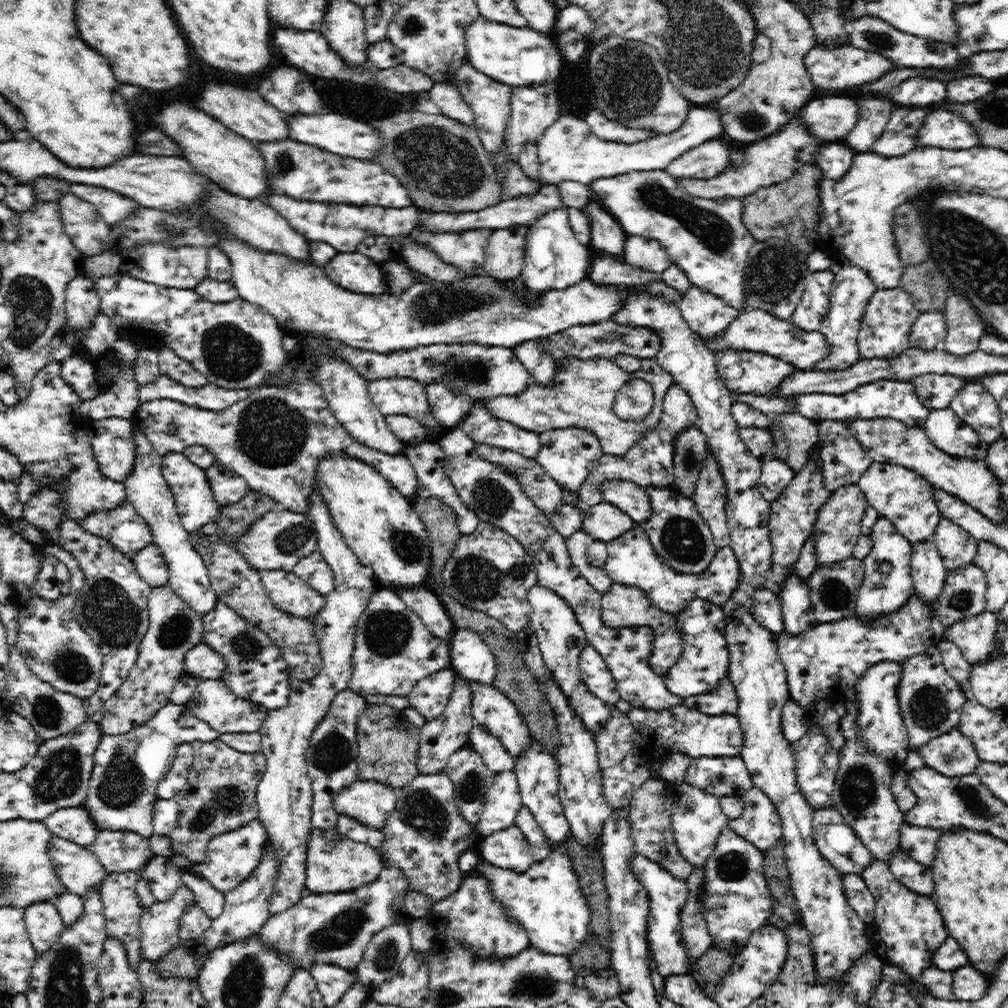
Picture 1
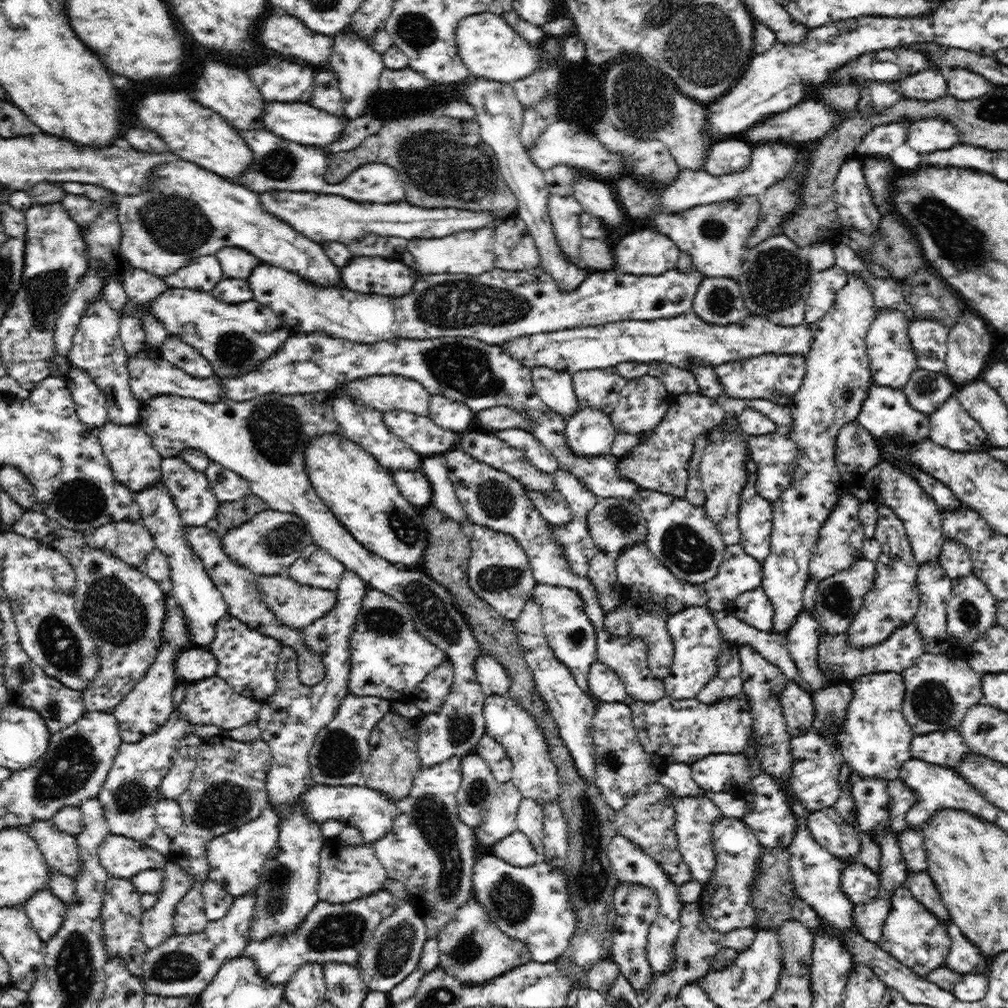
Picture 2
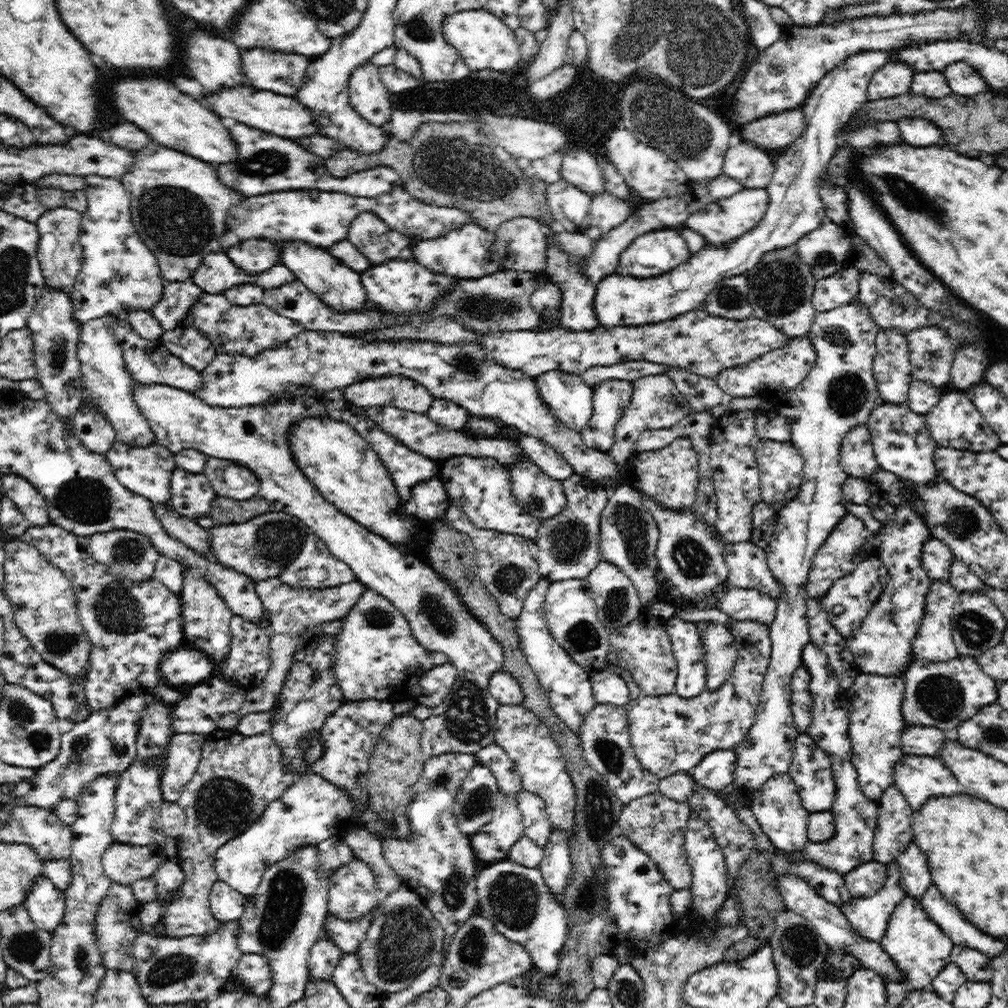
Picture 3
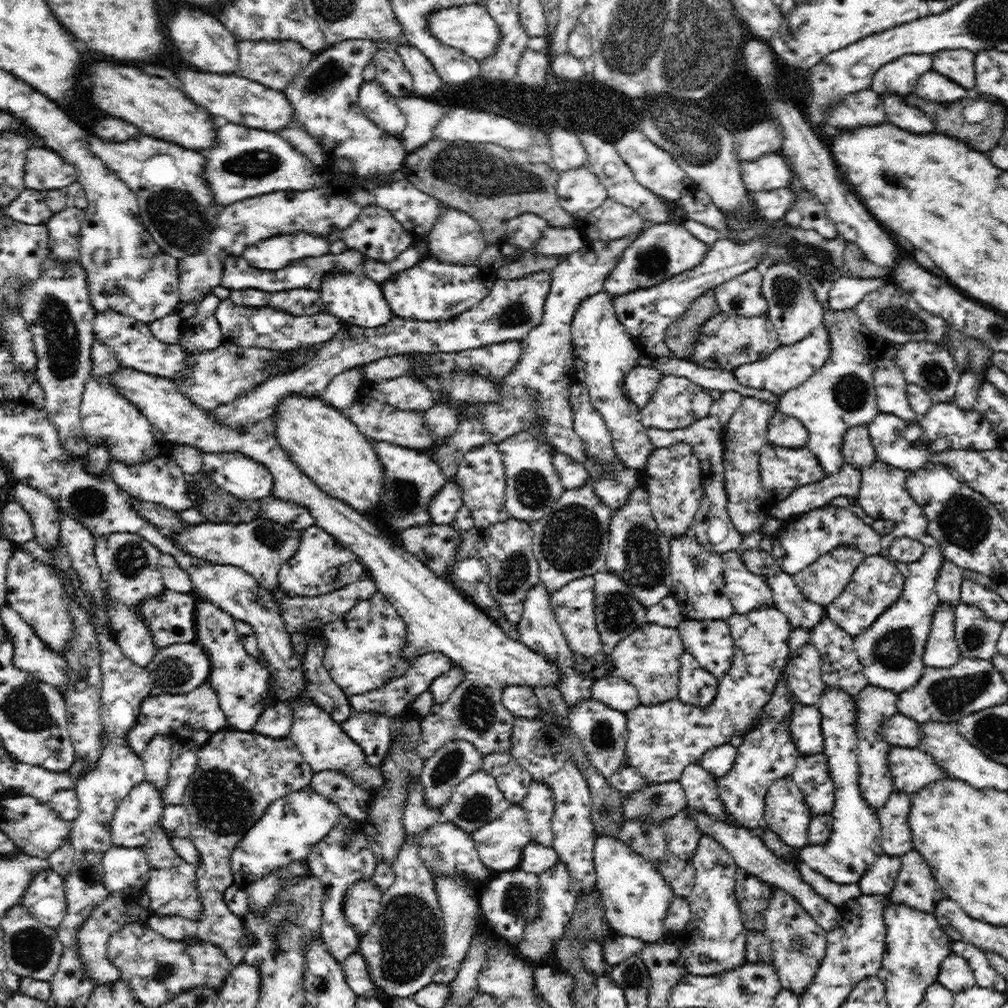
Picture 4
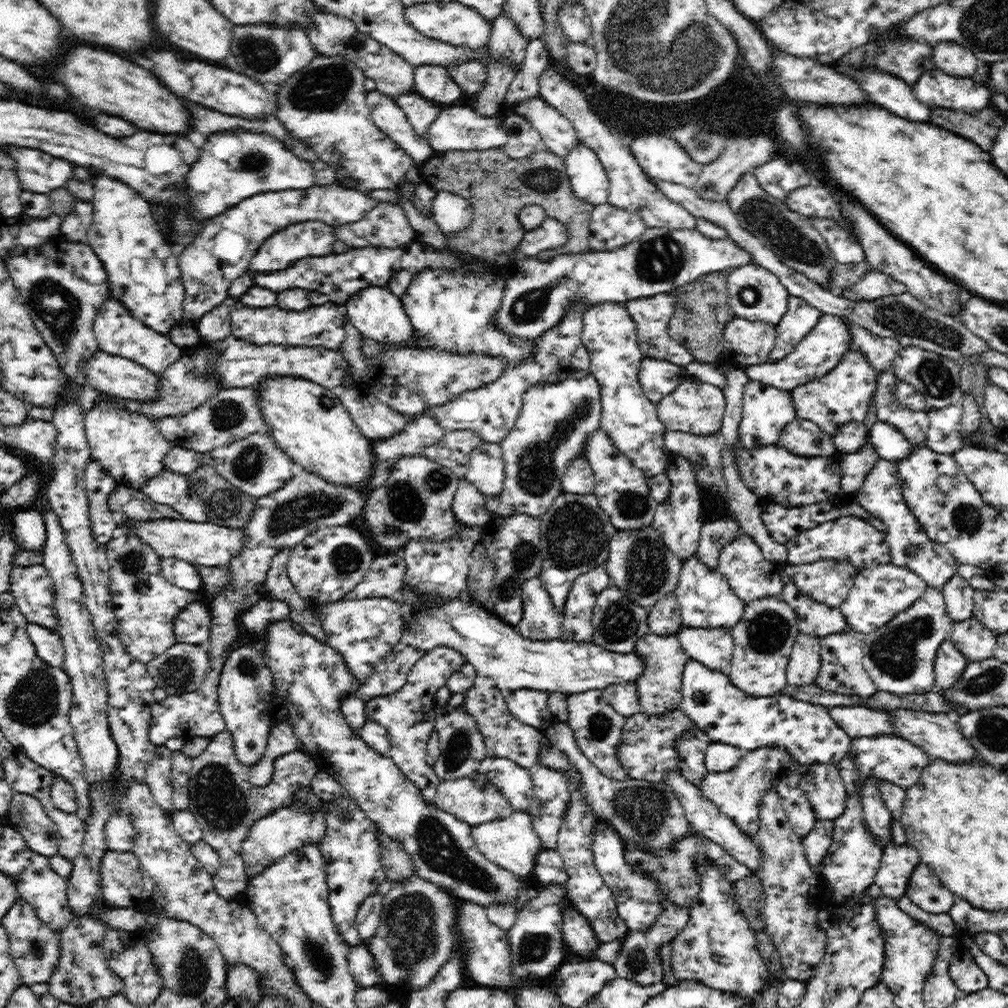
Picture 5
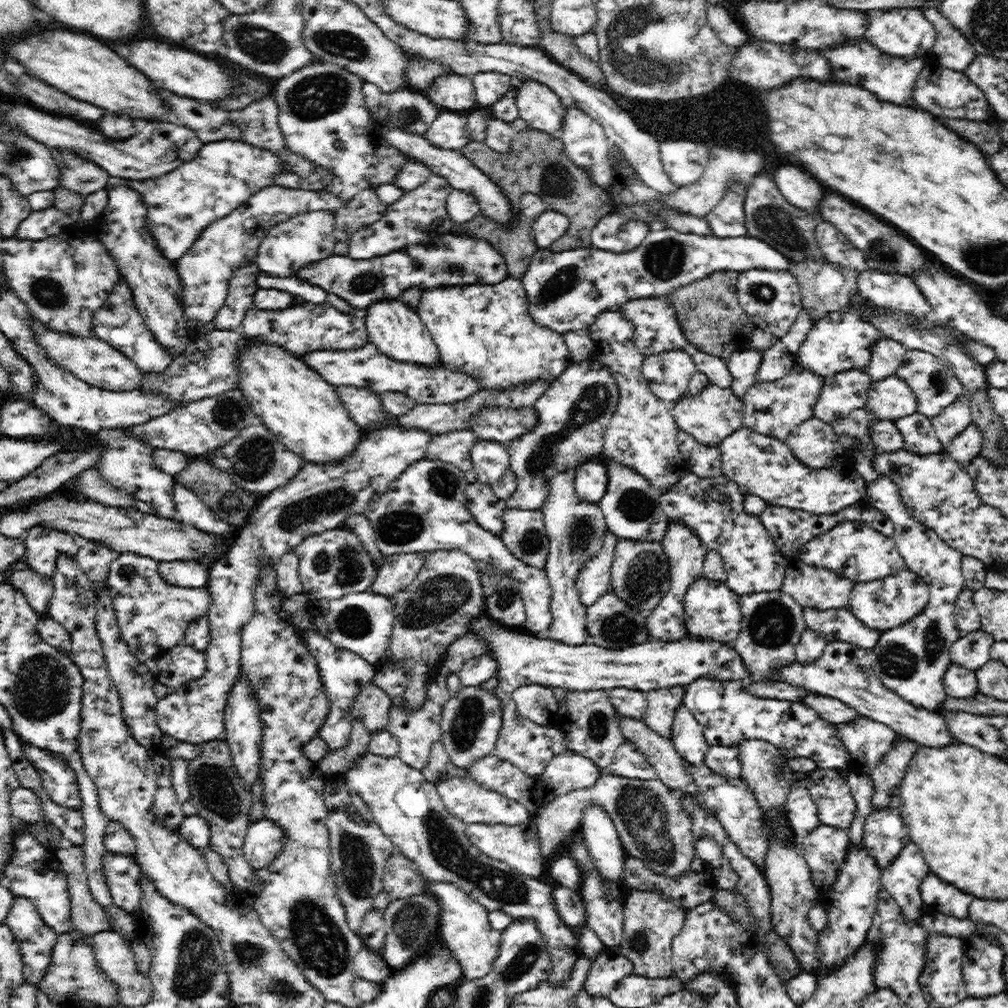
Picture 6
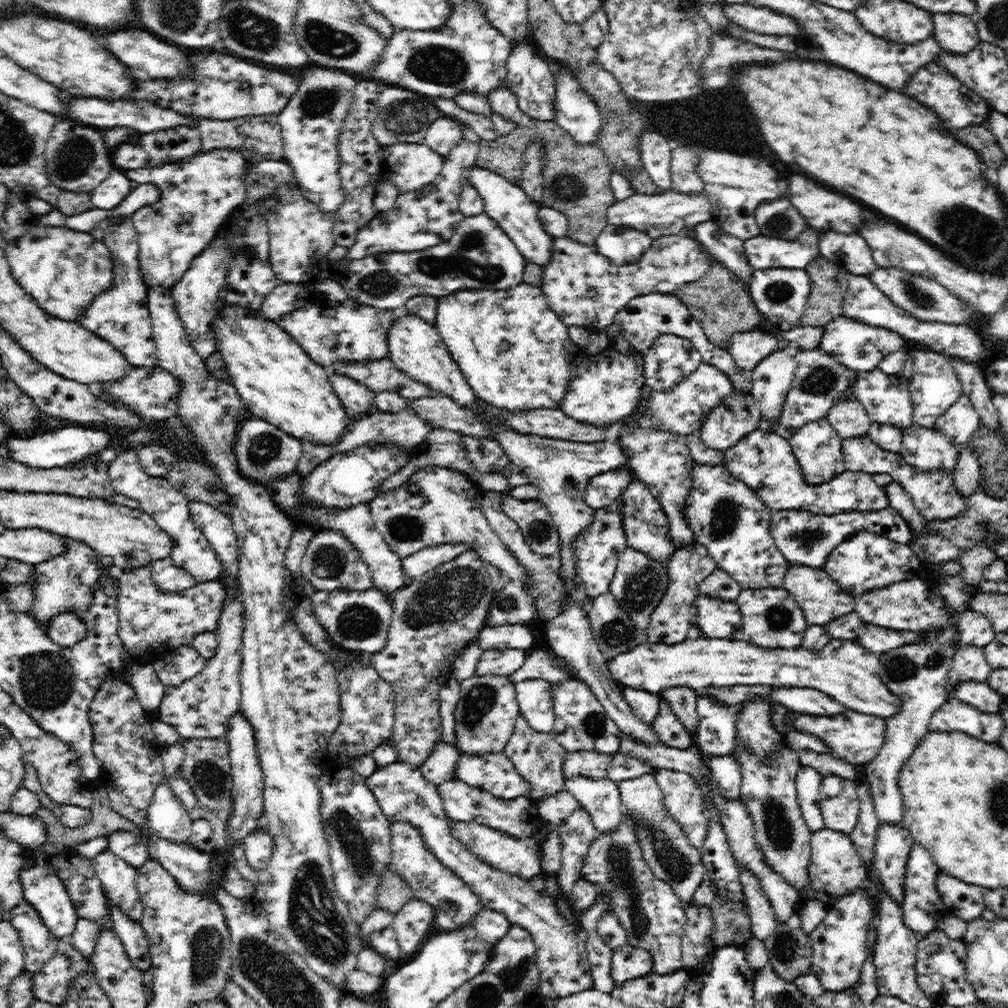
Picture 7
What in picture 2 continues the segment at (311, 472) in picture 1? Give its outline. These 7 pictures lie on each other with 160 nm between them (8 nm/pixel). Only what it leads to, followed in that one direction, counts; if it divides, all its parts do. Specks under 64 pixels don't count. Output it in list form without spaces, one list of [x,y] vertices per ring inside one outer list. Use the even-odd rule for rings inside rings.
[[[322,391],[298,395],[270,393],[245,401],[226,398],[214,404],[175,394],[160,394],[141,402],[140,419],[135,425],[150,436],[163,458],[176,457],[180,451],[192,448],[204,452],[211,462],[238,473],[249,482],[251,494],[260,497],[270,509],[302,518],[313,542],[356,573],[368,588],[385,592],[413,613],[416,631],[446,652],[455,672],[442,708],[418,719],[419,759],[423,767],[430,768],[452,756],[473,754],[478,741],[486,735],[483,708],[487,695],[478,684],[473,665],[475,658],[484,652],[464,615],[455,607],[453,596],[430,579],[422,568],[398,568],[364,548],[340,524],[308,478],[304,463],[308,444],[325,433],[339,433],[340,425],[335,419],[332,402],[332,393]]]

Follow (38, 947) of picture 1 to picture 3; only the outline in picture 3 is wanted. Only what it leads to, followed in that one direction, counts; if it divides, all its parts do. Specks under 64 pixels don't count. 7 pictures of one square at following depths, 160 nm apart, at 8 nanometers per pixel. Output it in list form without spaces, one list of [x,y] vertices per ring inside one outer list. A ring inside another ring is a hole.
[[[44,875],[35,880],[23,905],[36,926],[48,933],[53,933],[62,923],[65,914],[64,893]]]

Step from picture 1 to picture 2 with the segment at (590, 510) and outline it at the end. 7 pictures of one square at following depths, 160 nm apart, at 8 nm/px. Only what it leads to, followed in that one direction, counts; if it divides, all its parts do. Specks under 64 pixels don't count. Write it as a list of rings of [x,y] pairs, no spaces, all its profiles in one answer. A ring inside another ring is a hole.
[[[600,498],[587,514],[587,527],[592,540],[600,547],[600,550],[616,553],[616,556],[630,545],[645,542],[646,523],[638,505],[625,498]]]

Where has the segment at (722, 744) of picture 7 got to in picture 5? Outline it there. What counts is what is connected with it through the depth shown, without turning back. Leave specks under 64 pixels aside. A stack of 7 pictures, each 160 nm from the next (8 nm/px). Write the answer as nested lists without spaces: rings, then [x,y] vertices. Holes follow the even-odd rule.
[[[689,659],[685,664],[679,708],[708,742],[731,744],[753,751],[760,747],[780,747],[799,764],[840,763],[850,754],[853,739],[832,719],[828,709],[819,704],[798,700],[780,692],[774,696],[748,696],[736,688],[725,671],[702,666]]]

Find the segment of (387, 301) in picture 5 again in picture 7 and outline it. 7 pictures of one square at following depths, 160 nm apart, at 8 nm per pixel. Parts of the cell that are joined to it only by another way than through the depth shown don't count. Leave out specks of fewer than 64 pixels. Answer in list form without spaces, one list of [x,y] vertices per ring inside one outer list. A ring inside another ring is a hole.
[[[404,313],[399,314],[398,324],[390,328],[389,359],[398,371],[418,383],[426,384],[430,389],[438,391],[438,394],[450,397],[455,403],[470,407],[472,411],[480,407],[480,398],[477,398],[473,388],[466,382],[462,370],[454,361],[444,340],[438,335],[436,328],[424,319]]]

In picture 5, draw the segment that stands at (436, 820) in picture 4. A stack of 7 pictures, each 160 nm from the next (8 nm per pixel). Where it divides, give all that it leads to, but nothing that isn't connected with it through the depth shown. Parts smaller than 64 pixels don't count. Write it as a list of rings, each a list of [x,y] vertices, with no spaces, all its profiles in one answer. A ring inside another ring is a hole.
[[[440,646],[425,654],[409,672],[406,684],[392,695],[377,696],[365,702],[368,721],[384,725],[389,732],[391,745],[387,756],[390,757],[406,776],[422,790],[422,797],[435,805],[435,794],[440,779],[436,777],[432,765],[427,763],[427,742],[432,731],[439,709],[436,708],[434,695],[438,688],[446,684],[448,677],[465,663],[463,656],[453,648]],[[414,872],[408,878],[395,883],[393,889],[383,896],[383,912],[379,928],[363,945],[374,957],[382,981],[407,989],[409,992],[417,991],[428,986],[444,964],[453,958],[453,950],[456,947],[454,926],[455,910],[452,894],[420,878],[418,873]]]

